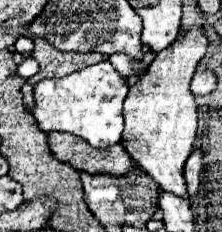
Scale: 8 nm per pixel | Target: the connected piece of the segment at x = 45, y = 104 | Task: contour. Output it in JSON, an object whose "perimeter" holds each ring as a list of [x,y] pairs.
{"perimeter":[[[110,61],[96,63],[88,69],[80,69],[74,75],[62,79],[42,79],[34,85],[34,109],[36,125],[44,131],[66,131],[82,137],[92,147],[110,147],[120,143],[124,129],[122,103],[126,99],[128,85]]]}

